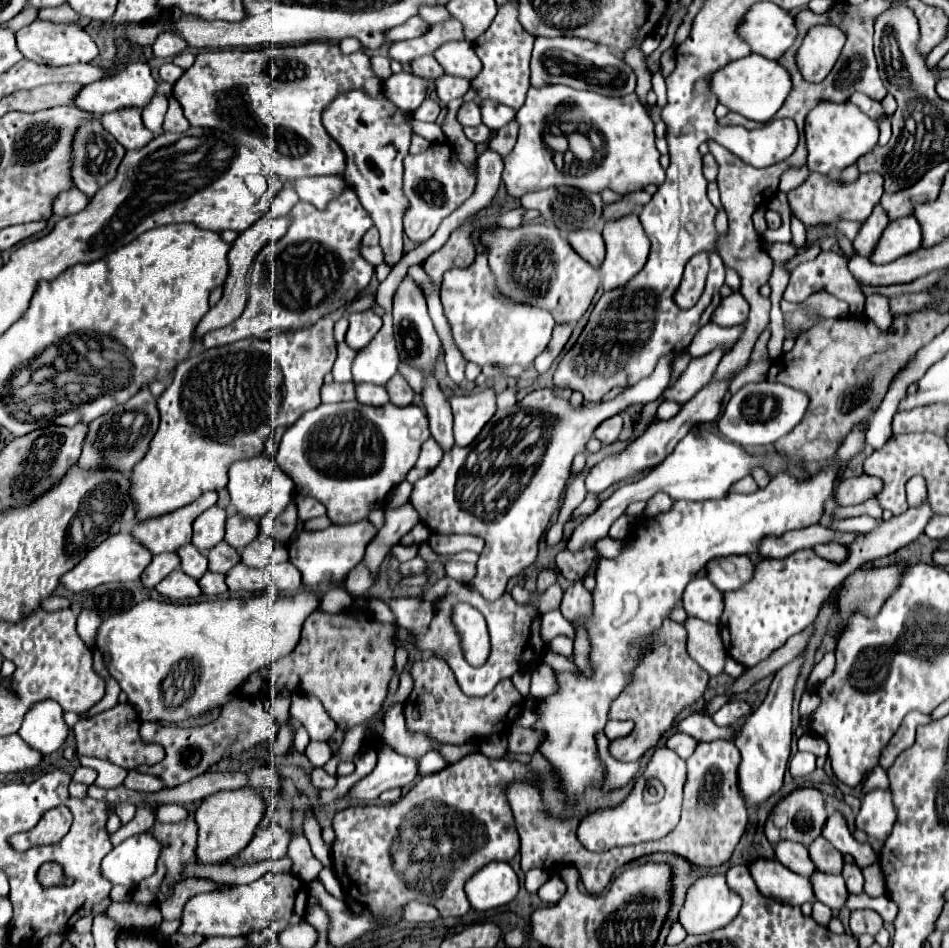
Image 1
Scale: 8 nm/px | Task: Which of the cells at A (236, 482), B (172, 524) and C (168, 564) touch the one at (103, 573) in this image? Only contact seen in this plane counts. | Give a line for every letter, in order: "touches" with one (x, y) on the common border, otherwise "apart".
A: apart
B: touches (139, 543)
C: touches (145, 567)

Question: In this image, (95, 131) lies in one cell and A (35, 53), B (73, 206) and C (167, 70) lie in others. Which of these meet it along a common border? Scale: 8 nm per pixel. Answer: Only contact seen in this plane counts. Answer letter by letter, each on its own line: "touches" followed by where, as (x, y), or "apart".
A: apart
B: touches (82, 192)
C: apart

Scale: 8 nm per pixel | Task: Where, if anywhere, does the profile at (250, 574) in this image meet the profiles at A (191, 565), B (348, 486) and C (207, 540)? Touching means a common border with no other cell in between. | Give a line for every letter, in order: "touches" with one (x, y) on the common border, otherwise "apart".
A: apart
B: apart
C: apart

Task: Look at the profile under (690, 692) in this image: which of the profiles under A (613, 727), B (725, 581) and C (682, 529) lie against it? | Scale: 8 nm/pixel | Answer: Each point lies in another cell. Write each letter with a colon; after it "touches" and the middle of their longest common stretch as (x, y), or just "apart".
A: touches (622, 720)
B: apart
C: touches (624, 687)

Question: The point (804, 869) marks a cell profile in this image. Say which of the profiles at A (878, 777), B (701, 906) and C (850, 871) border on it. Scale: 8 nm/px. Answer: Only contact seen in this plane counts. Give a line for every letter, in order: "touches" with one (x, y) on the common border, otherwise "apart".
A: apart
B: apart
C: apart

